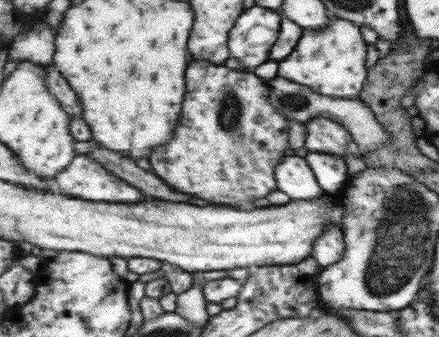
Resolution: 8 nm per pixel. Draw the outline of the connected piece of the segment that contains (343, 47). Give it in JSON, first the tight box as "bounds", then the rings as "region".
{"bounds":[279,16,369,99],"region":[[[332,16],[324,30],[306,30],[298,48],[279,62],[279,76],[312,88],[314,92],[338,98],[360,99],[369,69],[366,69],[368,44],[351,20]]]}

